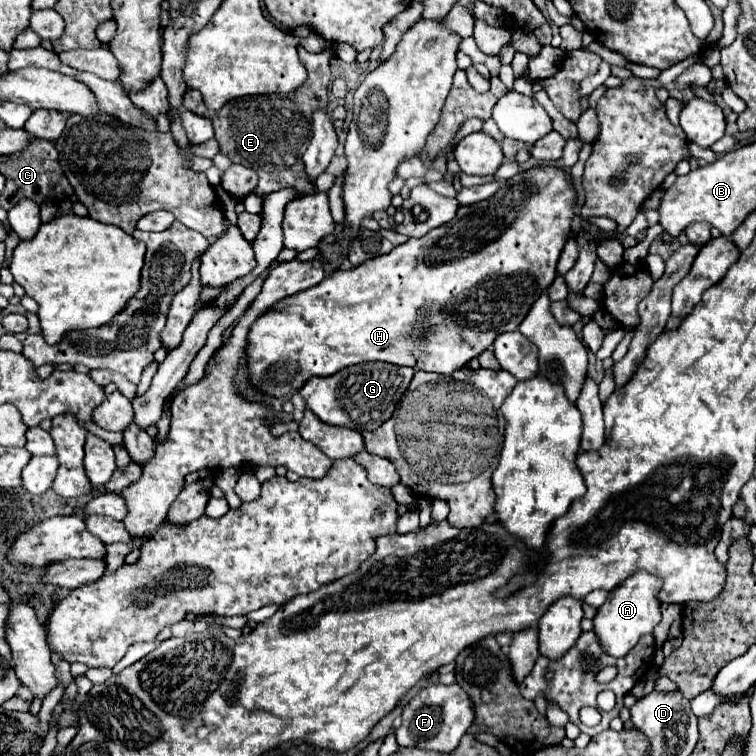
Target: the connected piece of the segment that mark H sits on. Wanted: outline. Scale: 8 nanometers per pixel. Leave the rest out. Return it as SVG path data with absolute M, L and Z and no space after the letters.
M535 166L527 172L519 172L513 178L507 180L507 184L503 184L495 196L479 202L479 204L471 204L471 206L459 206L457 216L443 224L441 228L435 228L431 232L427 232L423 238L409 238L405 244L395 246L387 256L379 256L373 258L369 262L363 262L357 268L351 270L337 270L333 274L329 274L321 284L299 292L295 296L289 296L285 300L279 302L279 306L271 308L267 314L263 314L249 330L249 338L247 338L247 360L249 360L249 370L251 370L251 382L253 386L257 386L259 390L263 390L265 394L273 394L273 396L287 396L293 390L299 390L309 378L313 376L329 376L339 372L345 366L351 364L359 364L359 362L367 362L367 360L381 360L381 362L389 362L395 366L409 366L413 370L425 370L425 372L437 372L437 374L453 374L455 370L463 368L469 360L477 358L481 352L485 352L487 348L491 348L491 344L495 342L495 338L503 332L513 332L519 328L519 324L523 322L523 318L527 316L531 304L549 288L549 284L555 280L557 274L557 260L567 244L567 240L571 238L571 222L573 216L577 212L579 204L577 204L577 190L573 186L571 176L557 166Z

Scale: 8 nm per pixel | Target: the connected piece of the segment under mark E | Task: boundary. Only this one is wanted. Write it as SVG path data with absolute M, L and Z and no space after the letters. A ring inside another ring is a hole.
M302 46L297 47L298 56L307 68L307 84L301 86L297 92L279 96L245 96L227 102L221 110L211 112L205 108L202 95L198 90L189 89L183 106L195 114L207 116L213 122L215 128L215 140L219 142L219 148L223 154L227 154L235 164L243 164L247 168L257 168L259 174L259 186L255 188L255 194L265 196L283 188L297 188L303 194L313 194L315 186L307 182L305 170L303 170L303 152L309 146L311 138L311 118L315 110L327 110L328 86L330 84L331 70L330 56L335 54L333 48L326 48L319 53L308 52Z

